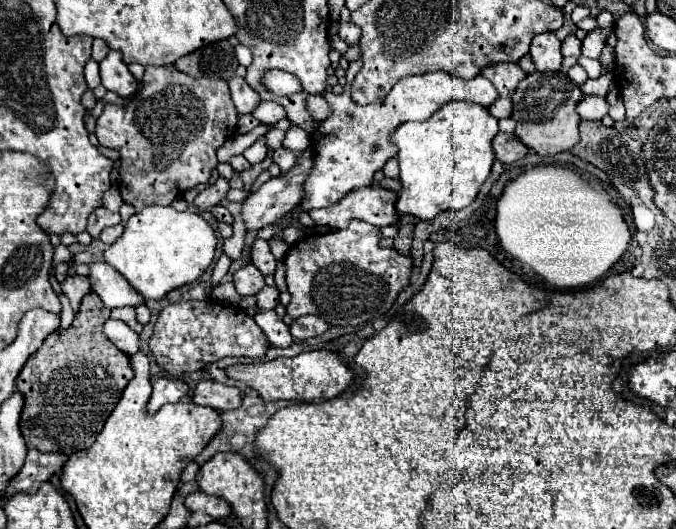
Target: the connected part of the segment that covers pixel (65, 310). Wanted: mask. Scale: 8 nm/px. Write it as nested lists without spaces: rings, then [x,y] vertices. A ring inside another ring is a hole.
[[[63,294],[58,295],[58,298],[60,299],[60,303],[62,305],[62,311],[60,314],[60,327],[59,330],[63,331],[64,329],[67,329],[74,320],[75,314],[73,312],[73,309],[71,307],[71,304],[67,297]]]

